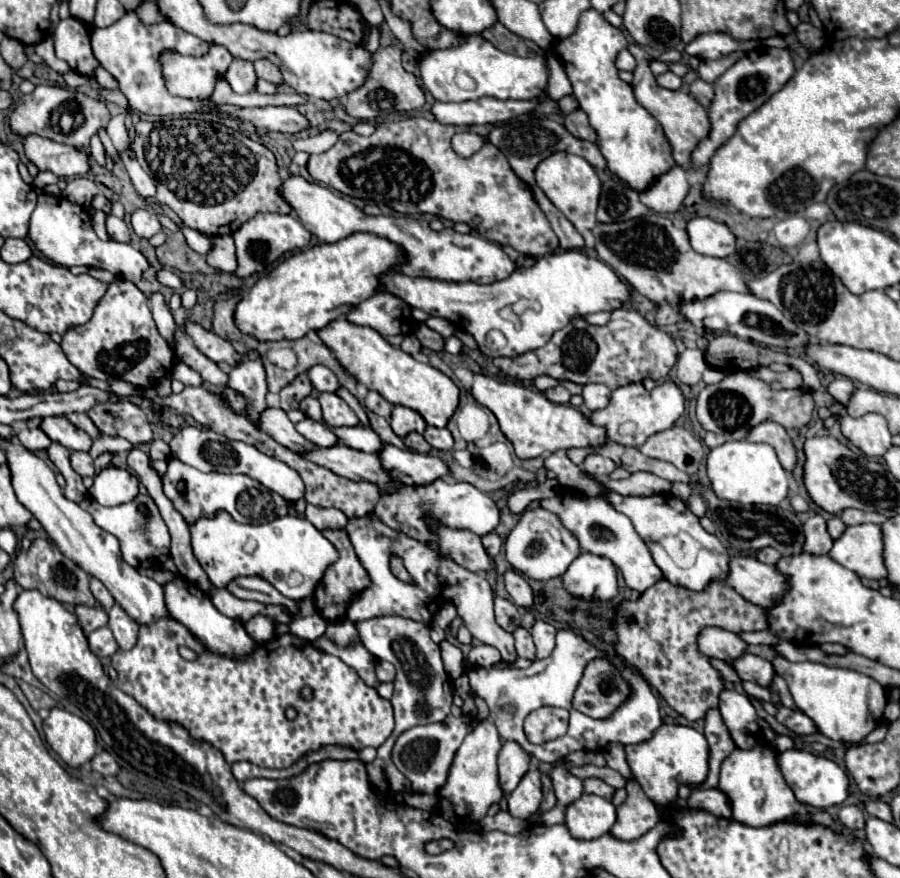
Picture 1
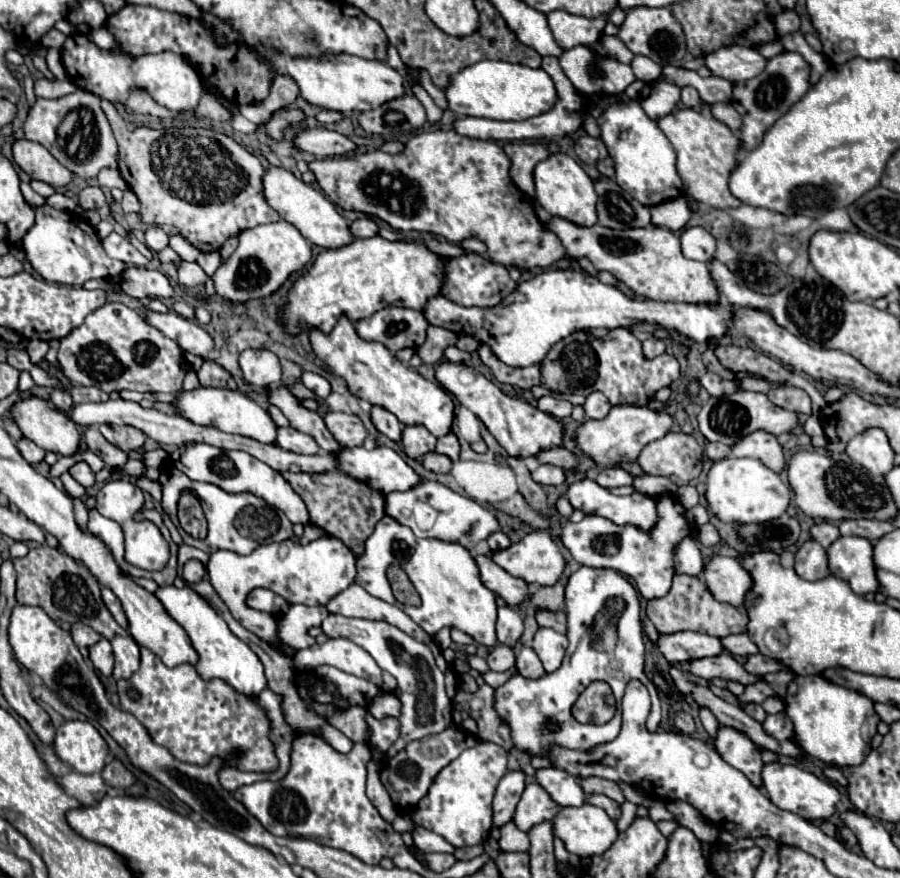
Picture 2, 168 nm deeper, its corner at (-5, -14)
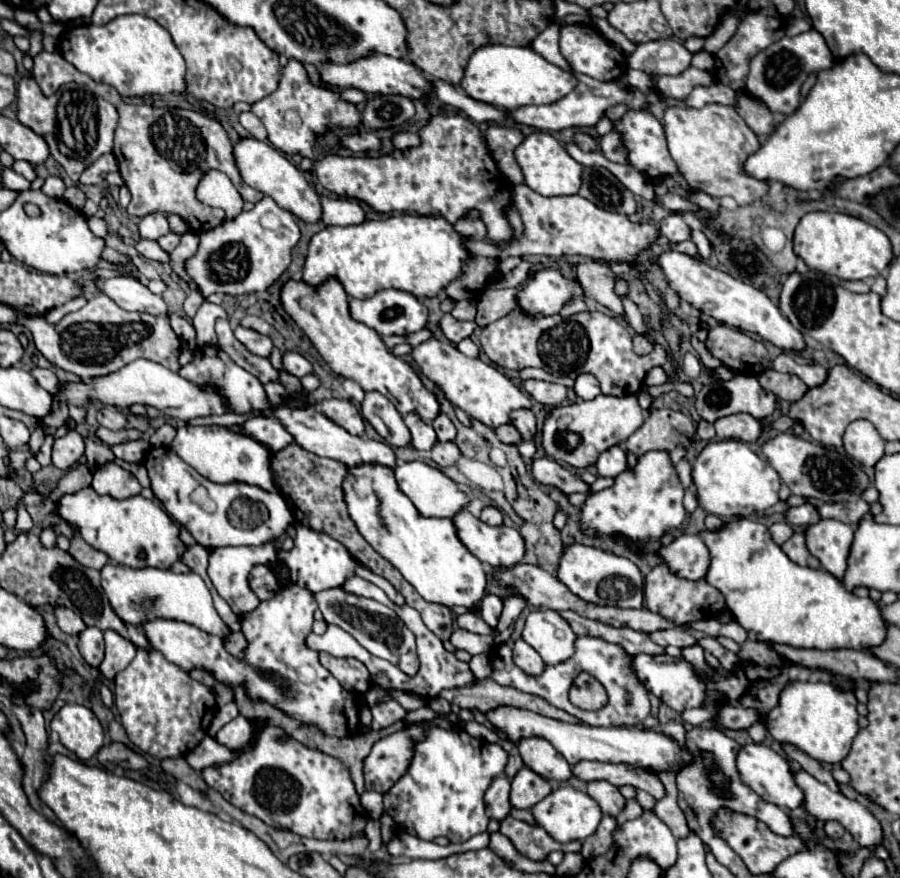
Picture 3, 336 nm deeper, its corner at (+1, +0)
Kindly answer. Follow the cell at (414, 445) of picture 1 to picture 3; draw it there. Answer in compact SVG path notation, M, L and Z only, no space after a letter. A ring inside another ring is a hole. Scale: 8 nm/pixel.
M437 443L431 449L431 459L439 465L439 467L447 467L447 465L455 465L455 461L459 461L461 451L455 443Z

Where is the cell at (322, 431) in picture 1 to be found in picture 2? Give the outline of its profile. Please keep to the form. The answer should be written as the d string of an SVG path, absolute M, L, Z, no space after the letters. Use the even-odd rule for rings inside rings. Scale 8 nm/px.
M281 427L279 435L277 435L277 445L293 451L293 453L303 453L303 455L315 455L317 451L321 451L317 447L317 441L311 435L305 435L293 427Z

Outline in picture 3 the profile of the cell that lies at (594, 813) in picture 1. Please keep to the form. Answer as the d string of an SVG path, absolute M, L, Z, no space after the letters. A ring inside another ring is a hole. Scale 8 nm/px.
M559 787L551 791L543 801L539 801L531 809L535 821L539 827L543 827L555 841L583 841L589 835L595 833L599 821L601 821L601 809L599 805L583 791L575 791L573 787Z

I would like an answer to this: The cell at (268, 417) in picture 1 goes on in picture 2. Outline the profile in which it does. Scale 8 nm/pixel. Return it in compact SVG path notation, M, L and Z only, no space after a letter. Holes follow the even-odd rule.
M199 387L193 391L181 391L177 405L179 405L181 415L197 425L211 425L225 433L237 433L237 435L255 439L259 443L269 443L269 445L277 443L277 425L273 423L267 409L237 391L215 389L215 387Z

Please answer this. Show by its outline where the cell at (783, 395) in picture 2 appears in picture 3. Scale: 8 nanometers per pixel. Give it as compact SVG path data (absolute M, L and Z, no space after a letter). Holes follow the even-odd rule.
M773 369L763 371L761 375L757 375L757 379L763 385L763 389L775 393L779 399L785 399L789 403L799 401L807 391L807 385L797 375L779 373L779 371L773 371Z

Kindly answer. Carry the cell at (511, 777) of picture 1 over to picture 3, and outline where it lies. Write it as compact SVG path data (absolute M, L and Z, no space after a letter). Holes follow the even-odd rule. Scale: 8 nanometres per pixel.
M495 777L485 793L485 811L489 819L503 821L503 817L509 815L511 803L509 803L509 779L507 777Z

